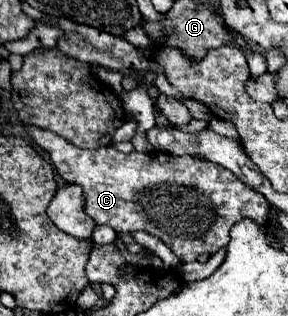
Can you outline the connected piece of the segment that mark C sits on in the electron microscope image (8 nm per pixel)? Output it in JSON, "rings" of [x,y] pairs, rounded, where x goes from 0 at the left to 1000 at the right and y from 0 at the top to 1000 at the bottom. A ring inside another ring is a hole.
{"rings":[[[76,396],[83,415],[118,440],[118,459],[174,491],[174,509],[188,516],[194,541],[222,573],[257,573],[278,592],[292,592],[299,617],[299,674],[333,699],[333,712],[375,712],[403,737],[465,737],[465,731],[507,731],[535,750],[549,750],[569,775],[583,775],[604,807],[632,832],[681,826],[694,801],[743,801],[764,782],[792,775],[799,725],[833,693],[875,693],[903,718],[931,712],[931,668],[938,642],[903,617],[896,604],[847,585],[806,541],[785,528],[764,528],[750,516],[688,509],[667,497],[604,497],[583,484],[417,484],[389,459],[347,465],[347,472],[278,472],[194,427],[188,415],[139,415],[132,402]]]}

